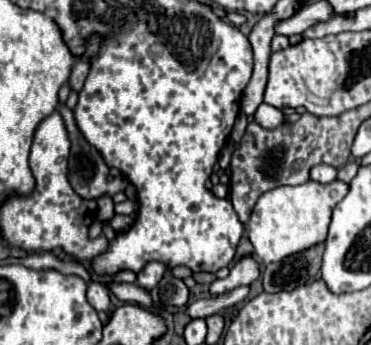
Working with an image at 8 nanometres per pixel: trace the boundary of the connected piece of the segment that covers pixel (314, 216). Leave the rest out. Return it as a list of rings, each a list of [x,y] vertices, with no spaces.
[[[308,180],[298,186],[278,186],[274,190],[268,190],[258,198],[248,220],[248,238],[254,246],[254,254],[262,262],[270,264],[324,242],[332,210],[346,194],[348,184],[342,180],[334,180],[330,184]]]

